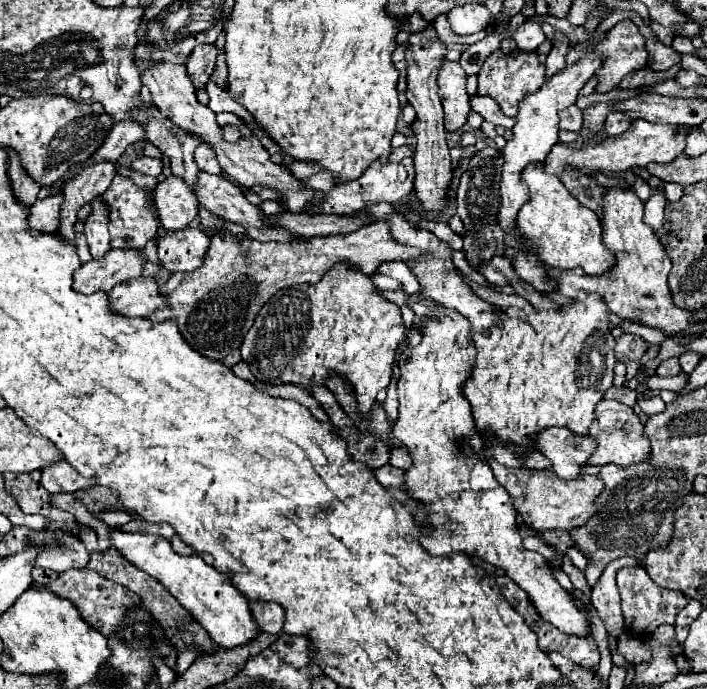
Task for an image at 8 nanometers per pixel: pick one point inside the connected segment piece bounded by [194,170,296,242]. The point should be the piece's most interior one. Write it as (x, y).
(219, 195)

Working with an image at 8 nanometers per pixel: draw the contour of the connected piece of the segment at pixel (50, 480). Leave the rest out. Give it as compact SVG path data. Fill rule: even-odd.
M60 460L52 466L46 466L40 470L42 472L42 480L40 484L50 492L78 492L78 490L84 490L92 484L96 484L96 480L90 480L90 478L84 478L80 476L76 470L72 470L72 466L68 466L68 462Z

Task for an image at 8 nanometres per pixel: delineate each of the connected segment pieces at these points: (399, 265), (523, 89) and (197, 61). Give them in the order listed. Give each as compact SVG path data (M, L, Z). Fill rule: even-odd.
M392 260L382 262L382 264L378 266L376 272L378 272L378 274L386 274L386 276L396 278L396 280L404 286L404 292L406 292L408 296L416 294L418 288L420 288L420 286L416 286L416 280L412 278L412 272L408 270L408 266L406 266L404 262L392 262Z
M502 50L492 52L478 74L478 94L492 96L506 116L516 116L518 104L528 94L538 90L542 84L544 84L544 66L538 62L538 54L520 54L520 50L514 50L512 54L504 54Z
M198 44L186 62L186 70L196 88L204 88L216 66L216 44Z

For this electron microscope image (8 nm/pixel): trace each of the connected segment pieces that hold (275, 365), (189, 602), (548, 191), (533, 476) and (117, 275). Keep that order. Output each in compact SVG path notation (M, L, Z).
M338 262L338 266L332 266L316 284L296 284L278 290L276 296L262 306L260 314L254 320L254 326L244 336L240 352L242 360L250 364L252 374L264 384L298 382L310 390L310 384L322 384L332 370L340 372L356 388L358 412L368 414L378 390L390 384L392 364L396 362L400 348L404 350L420 344L420 328L422 326L418 324L412 324L410 328L406 326L400 306L380 296L378 286L372 282L372 276L360 272L358 268L352 270L344 262Z
M114 526L110 528L110 542L128 562L132 562L140 570L146 570L152 578L162 582L162 586L168 588L170 594L200 622L200 626L218 646L234 648L238 644L250 642L256 636L258 626L250 614L248 600L240 590L232 586L228 574L220 574L200 556L180 556L178 552L174 552L170 540L164 540L156 534L134 534Z
M532 162L528 164L520 178L524 184L528 184L530 188L530 200L520 208L518 216L516 216L516 228L514 232L506 232L504 234L504 244L512 246L512 248L526 248L532 256L538 256L544 264L560 268L560 270L568 270L568 268L584 268L586 274L600 274L606 272L614 266L614 254L602 244L602 228L600 228L600 218L596 216L596 212L592 212L590 208L582 206L560 182L558 176L548 174L544 162Z
M484 458L492 468L496 480L510 492L512 506L520 514L526 526L544 532L550 528L570 530L582 526L594 514L594 498L602 490L602 482L596 476L580 474L574 480L562 480L550 470L530 470L530 468L508 468L494 458Z
M114 248L102 258L86 262L74 274L74 290L92 294L96 290L112 290L114 284L140 278L144 272L144 250L142 248Z

